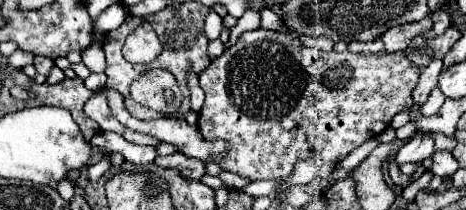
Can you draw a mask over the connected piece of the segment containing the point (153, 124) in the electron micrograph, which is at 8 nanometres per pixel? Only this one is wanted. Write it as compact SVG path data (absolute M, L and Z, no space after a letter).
M104 89L104 95L106 95L106 99L108 99L108 105L110 105L114 117L116 117L122 125L126 125L128 129L140 131L140 133L148 133L148 135L156 137L158 141L172 143L172 145L176 145L176 147L178 147L184 155L188 155L188 157L196 157L196 159L200 159L200 161L204 161L204 163L210 163L210 161L214 161L216 157L222 157L222 155L228 151L228 147L230 147L230 145L224 143L224 141L206 141L206 139L202 139L198 127L192 127L192 125L188 125L184 119L178 119L178 117L160 117L160 119L156 119L156 121L140 121L140 119L132 117L132 115L124 109L124 99L118 95L118 91L114 91L114 89Z

